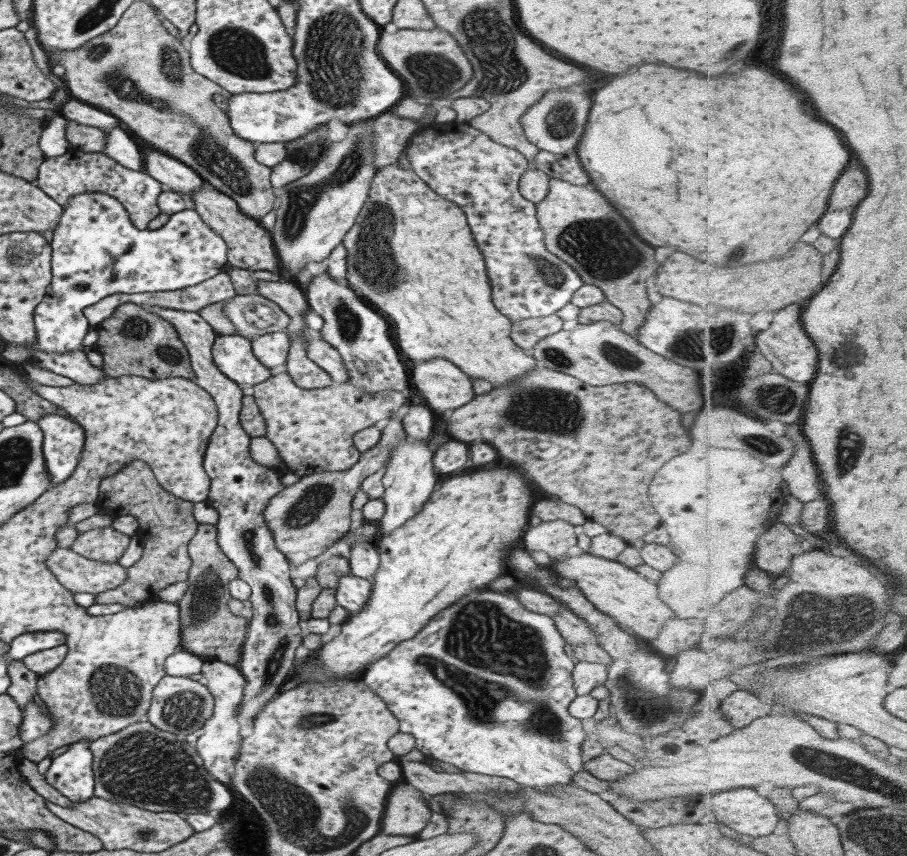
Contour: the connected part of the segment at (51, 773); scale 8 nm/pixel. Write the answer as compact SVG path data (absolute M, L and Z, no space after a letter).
M90 741L72 743L66 752L58 755L50 765L45 778L56 790L72 802L82 802L95 791L93 752Z

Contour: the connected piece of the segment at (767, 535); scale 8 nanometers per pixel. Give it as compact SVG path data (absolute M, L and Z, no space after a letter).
M778 520L758 538L756 566L775 577L789 575L794 560L790 550L802 540L800 535L788 528L788 524Z

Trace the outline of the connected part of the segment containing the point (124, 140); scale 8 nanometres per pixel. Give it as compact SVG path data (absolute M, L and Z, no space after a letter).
M121 127L105 131L106 147L102 153L112 157L118 164L126 168L144 171L143 151L134 142L134 138L121 129Z

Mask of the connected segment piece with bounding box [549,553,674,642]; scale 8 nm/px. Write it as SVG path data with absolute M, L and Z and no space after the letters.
M584 553L580 556L565 556L549 566L558 577L576 583L576 588L589 602L616 621L620 627L629 630L641 642L652 640L662 630L664 624L674 616L674 611L660 600L656 583L648 581L633 569L620 562L598 558Z

